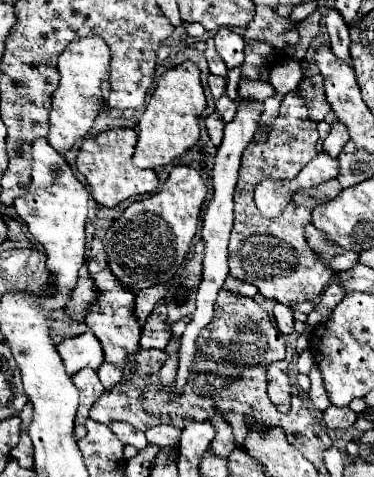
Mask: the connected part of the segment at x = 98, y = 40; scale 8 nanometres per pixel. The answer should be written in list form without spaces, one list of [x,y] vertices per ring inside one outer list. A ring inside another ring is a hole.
[[[82,37],[78,41],[68,43],[66,51],[58,59],[58,71],[62,79],[52,95],[48,143],[60,155],[64,155],[90,131],[94,119],[100,113],[100,85],[110,75],[110,49],[106,41],[102,37]]]

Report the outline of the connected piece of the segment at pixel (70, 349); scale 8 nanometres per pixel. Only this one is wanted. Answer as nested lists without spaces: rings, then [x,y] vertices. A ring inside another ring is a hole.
[[[90,331],[72,339],[64,339],[58,345],[58,353],[70,377],[84,367],[98,371],[98,367],[104,363],[104,351]]]

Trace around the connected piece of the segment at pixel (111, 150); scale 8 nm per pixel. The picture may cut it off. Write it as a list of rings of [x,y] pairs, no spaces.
[[[110,129],[96,137],[84,139],[80,153],[76,157],[76,169],[86,177],[92,197],[102,207],[116,207],[124,199],[134,195],[154,193],[158,189],[158,177],[154,171],[138,169],[132,163],[132,153],[136,147],[136,131],[134,129]]]

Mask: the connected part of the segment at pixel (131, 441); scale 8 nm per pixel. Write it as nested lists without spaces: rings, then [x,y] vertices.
[[[114,421],[114,423],[110,423],[108,427],[110,427],[110,431],[112,431],[124,445],[134,445],[138,451],[148,445],[144,433],[136,431],[136,429],[134,429],[130,423],[126,423],[126,421]]]

